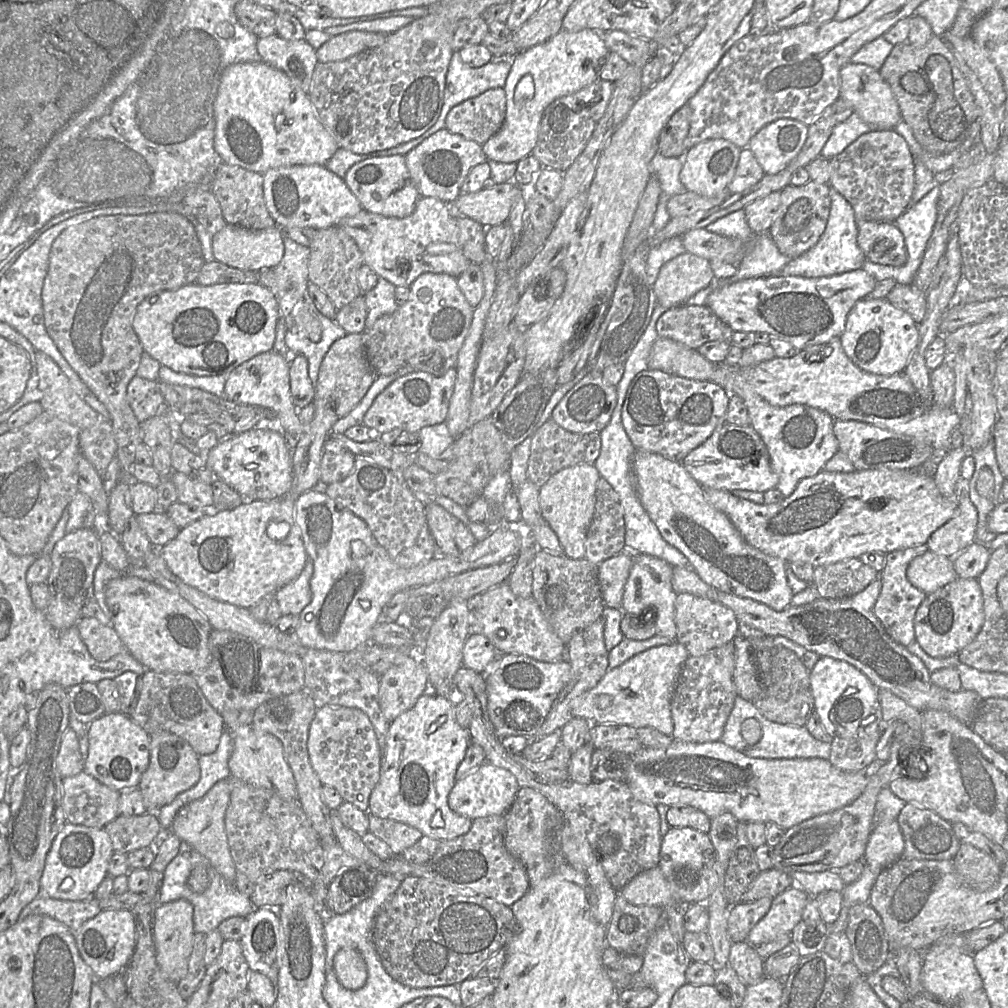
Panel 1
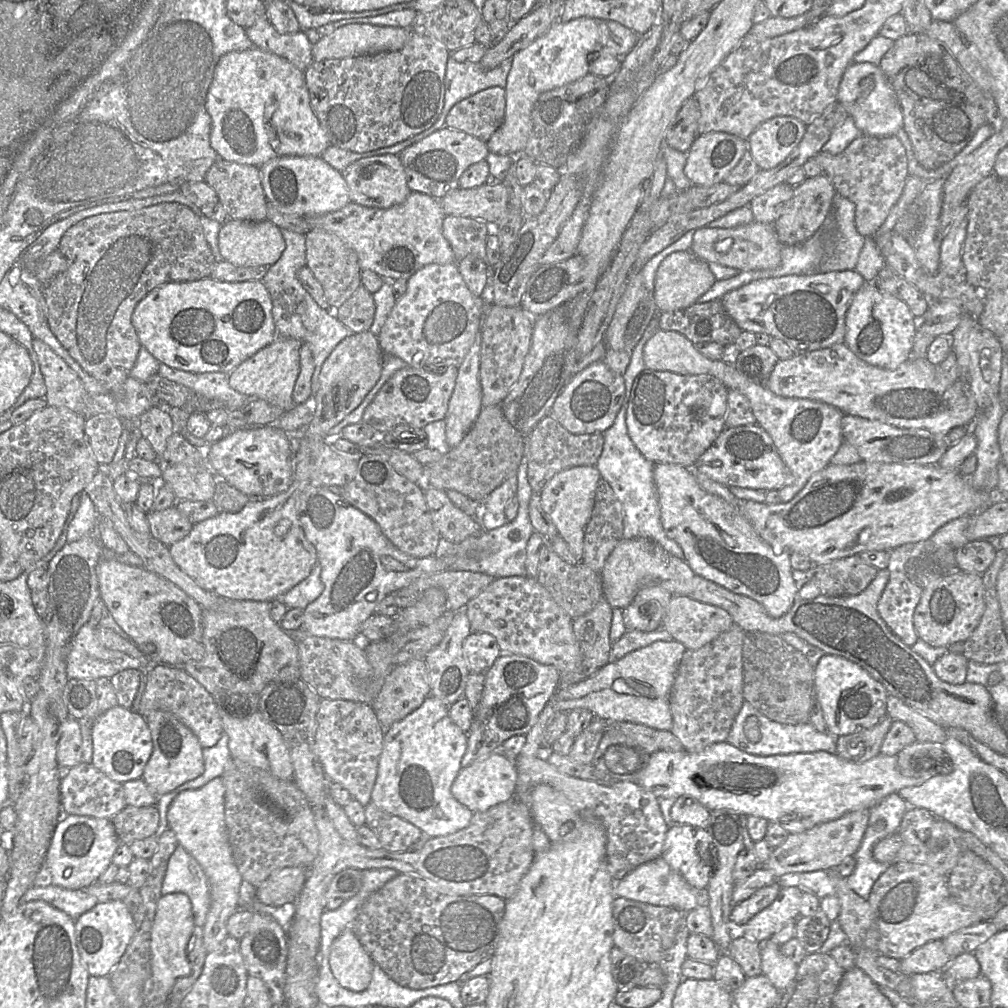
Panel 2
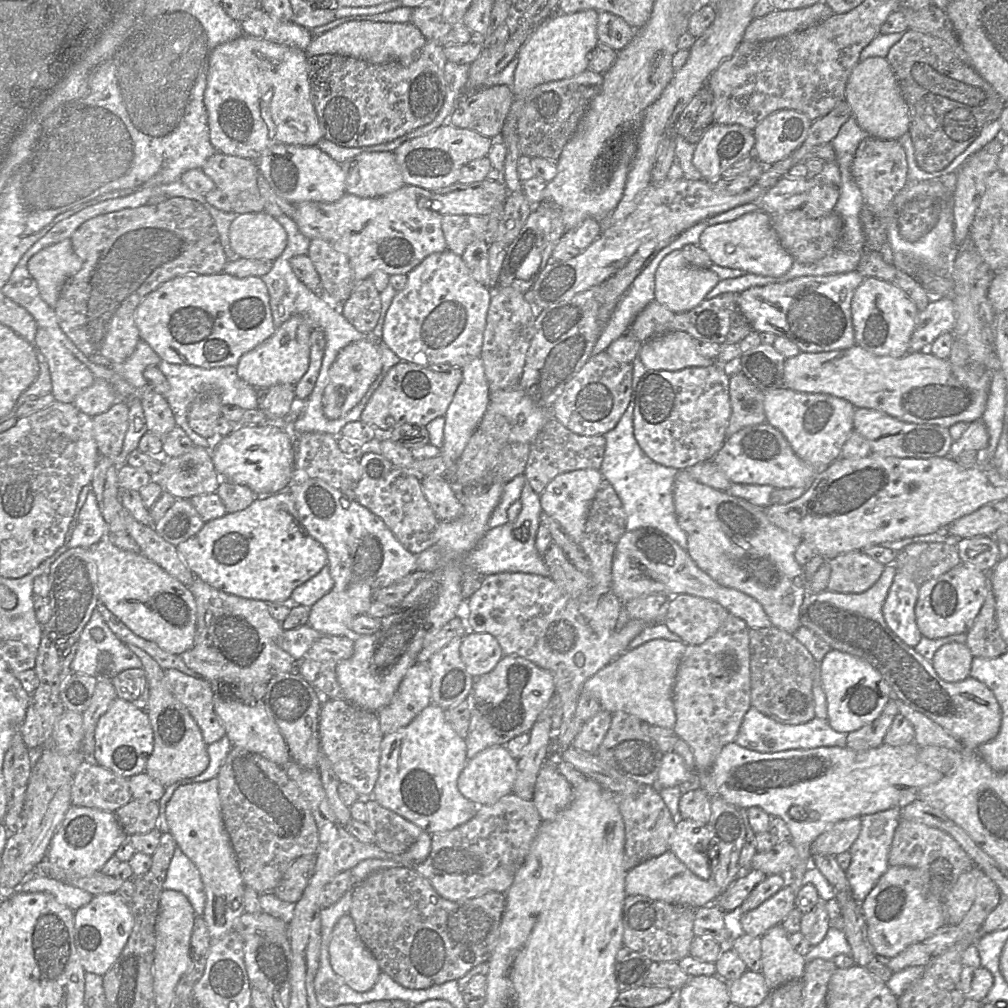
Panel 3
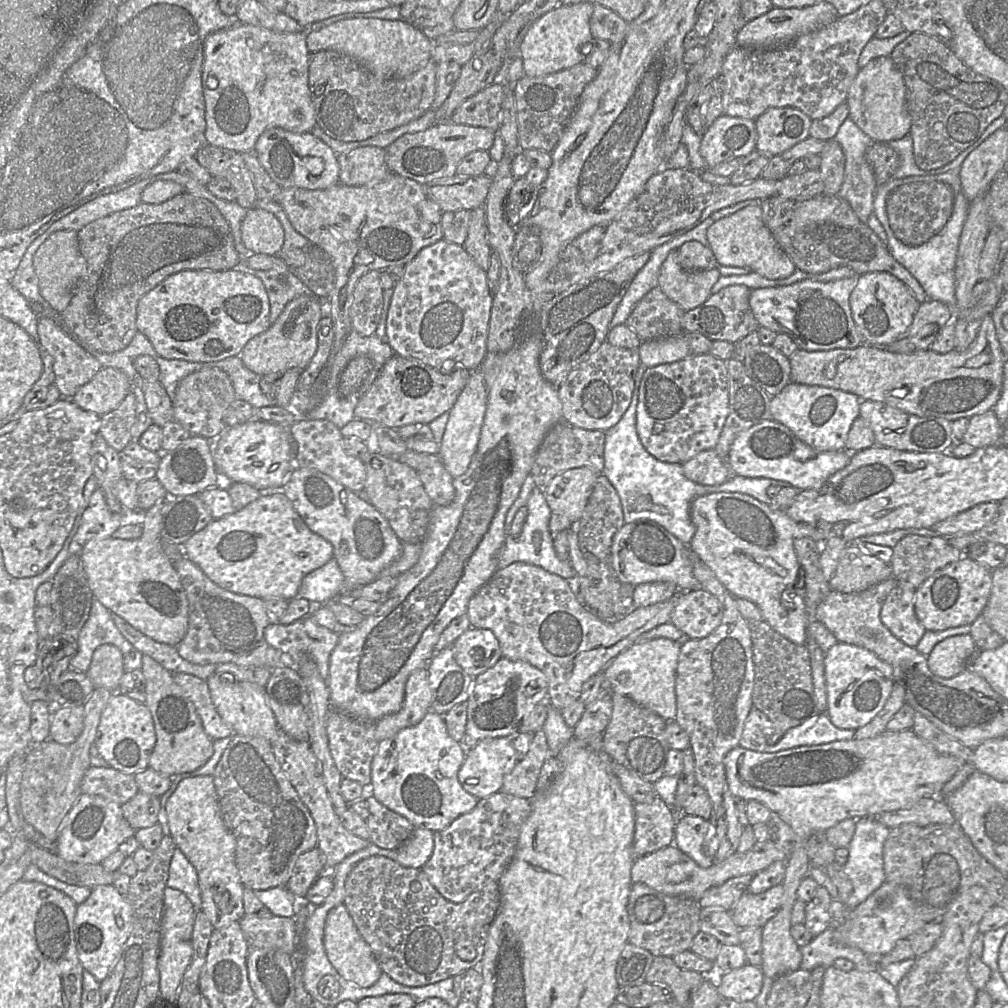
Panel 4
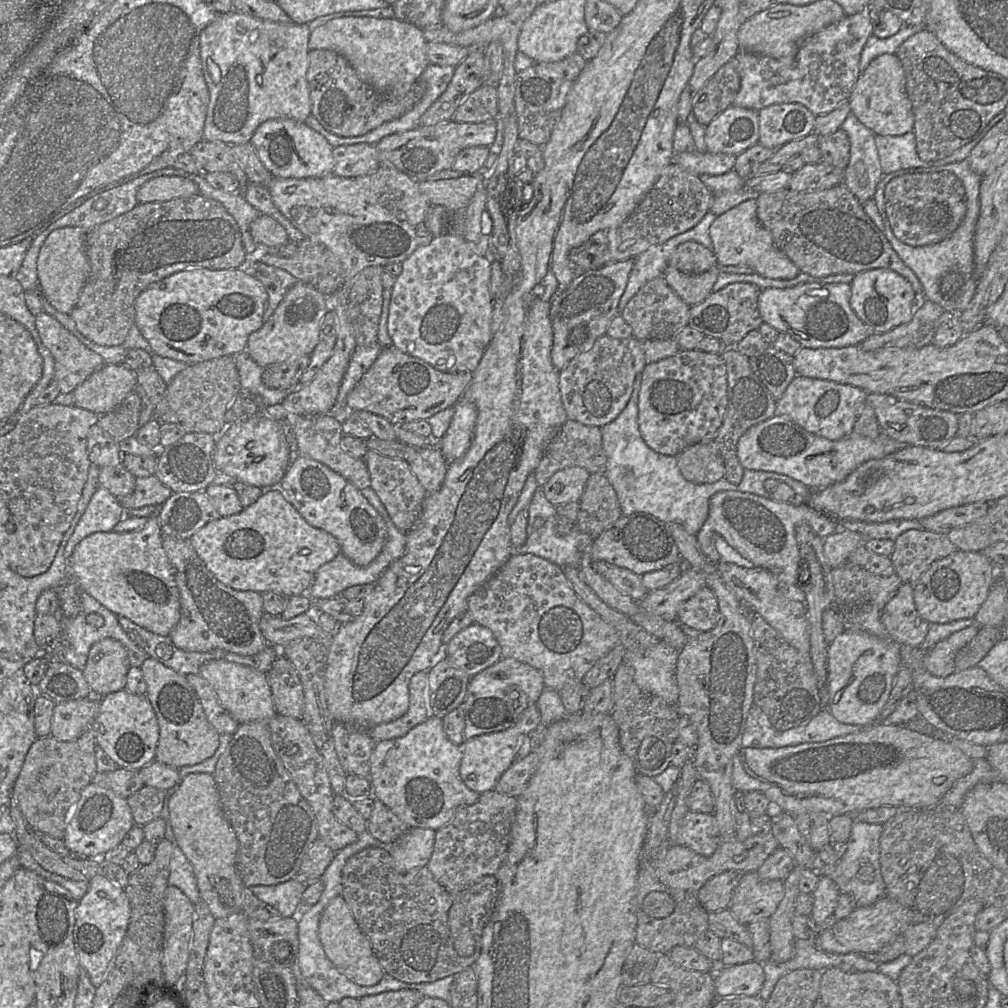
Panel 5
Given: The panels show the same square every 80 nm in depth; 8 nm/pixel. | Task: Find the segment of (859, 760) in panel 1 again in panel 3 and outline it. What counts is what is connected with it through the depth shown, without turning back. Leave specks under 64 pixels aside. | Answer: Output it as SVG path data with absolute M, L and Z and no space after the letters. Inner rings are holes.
M892 697L873 722L847 734L846 747L855 751L879 747L897 714L897 699Z

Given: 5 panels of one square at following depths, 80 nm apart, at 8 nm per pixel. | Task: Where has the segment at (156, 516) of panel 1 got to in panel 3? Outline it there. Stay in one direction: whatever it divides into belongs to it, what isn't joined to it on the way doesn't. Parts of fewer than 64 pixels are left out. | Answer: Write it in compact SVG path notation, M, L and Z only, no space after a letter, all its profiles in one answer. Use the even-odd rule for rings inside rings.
M176 499L153 527L165 541L176 547L196 535L204 524L190 500Z

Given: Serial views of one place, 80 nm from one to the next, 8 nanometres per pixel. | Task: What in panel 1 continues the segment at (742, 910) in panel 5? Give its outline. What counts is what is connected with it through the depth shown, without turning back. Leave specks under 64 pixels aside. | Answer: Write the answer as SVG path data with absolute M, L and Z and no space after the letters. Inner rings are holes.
M798 886L777 895L766 915L750 930L747 941L754 947L791 934L802 920L802 913L811 896Z

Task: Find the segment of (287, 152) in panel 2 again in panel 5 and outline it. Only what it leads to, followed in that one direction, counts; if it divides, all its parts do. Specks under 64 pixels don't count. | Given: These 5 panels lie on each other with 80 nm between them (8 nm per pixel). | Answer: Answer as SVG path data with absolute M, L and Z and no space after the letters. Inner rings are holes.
M235 10L218 14L200 34L200 58L209 91L203 139L238 145L250 142L257 127L267 120L289 118L305 122L312 111L307 83L309 36L308 24L275 23Z

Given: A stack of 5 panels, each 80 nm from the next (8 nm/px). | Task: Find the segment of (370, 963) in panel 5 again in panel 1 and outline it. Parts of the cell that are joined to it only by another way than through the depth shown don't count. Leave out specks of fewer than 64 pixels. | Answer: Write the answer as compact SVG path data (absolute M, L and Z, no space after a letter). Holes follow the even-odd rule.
M340 949L333 958L333 967L338 981L346 989L357 990L366 983L365 961L354 949Z

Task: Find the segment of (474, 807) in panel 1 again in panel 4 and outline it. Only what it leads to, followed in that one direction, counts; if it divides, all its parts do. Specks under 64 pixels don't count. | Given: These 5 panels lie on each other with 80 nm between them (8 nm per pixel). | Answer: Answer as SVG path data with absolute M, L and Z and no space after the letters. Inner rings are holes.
M512 737L488 738L466 750L465 759L458 771L462 787L478 799L490 796L501 790L503 780L517 763Z

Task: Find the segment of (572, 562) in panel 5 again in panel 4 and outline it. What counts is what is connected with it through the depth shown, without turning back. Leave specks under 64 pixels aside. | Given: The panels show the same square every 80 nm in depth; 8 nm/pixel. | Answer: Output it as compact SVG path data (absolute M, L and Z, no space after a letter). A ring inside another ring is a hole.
M536 486L532 489L525 507L527 508L527 515L522 532L516 537L506 536L505 542L498 554L498 568L505 568L514 562L524 562L539 566L552 574L556 574L574 583L577 577L575 570L569 561L560 559L554 549L553 538L549 529L552 511L545 500L544 493Z

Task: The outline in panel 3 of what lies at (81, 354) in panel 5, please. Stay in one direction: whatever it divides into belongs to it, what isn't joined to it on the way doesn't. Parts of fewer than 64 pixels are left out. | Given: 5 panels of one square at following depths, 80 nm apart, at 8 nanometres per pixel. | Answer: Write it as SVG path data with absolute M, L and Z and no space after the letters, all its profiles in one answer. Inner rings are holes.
M38 328L36 344L48 362L55 401L73 403L82 390L93 384L93 373L47 330Z

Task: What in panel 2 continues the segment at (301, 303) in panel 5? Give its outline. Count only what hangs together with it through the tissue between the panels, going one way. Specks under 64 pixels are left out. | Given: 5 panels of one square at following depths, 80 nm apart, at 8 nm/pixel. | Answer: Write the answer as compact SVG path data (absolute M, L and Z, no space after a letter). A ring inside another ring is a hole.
M277 337L229 373L229 385L247 398L261 399L289 412L295 406L292 391L300 371L301 346L296 339Z

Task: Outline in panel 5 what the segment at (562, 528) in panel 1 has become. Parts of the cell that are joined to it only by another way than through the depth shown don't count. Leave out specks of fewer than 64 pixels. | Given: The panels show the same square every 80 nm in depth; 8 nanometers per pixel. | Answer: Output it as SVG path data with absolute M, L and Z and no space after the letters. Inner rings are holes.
M568 467L552 475L543 485L542 490L554 506L579 502L590 474L583 467Z

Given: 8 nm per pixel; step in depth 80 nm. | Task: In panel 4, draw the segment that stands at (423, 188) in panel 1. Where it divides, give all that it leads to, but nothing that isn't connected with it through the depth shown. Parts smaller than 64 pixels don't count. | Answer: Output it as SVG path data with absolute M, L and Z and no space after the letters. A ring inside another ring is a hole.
M436 122L424 131L405 134L396 139L385 149L385 161L391 172L427 185L435 179L454 176L461 160L473 151L488 151L495 135L496 132L489 128Z

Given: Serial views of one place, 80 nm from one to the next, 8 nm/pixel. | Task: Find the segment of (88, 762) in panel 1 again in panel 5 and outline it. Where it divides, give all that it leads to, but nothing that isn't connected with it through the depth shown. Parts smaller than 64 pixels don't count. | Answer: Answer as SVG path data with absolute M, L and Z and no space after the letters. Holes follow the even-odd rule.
M122 689L105 695L92 723L96 744L122 769L137 770L155 760L159 726L155 711L145 695Z

